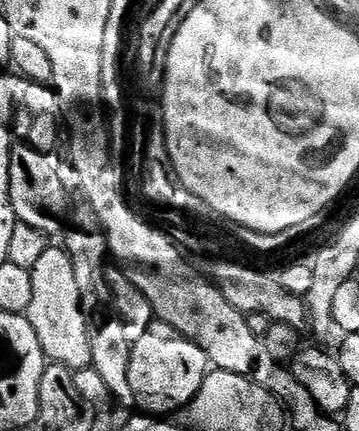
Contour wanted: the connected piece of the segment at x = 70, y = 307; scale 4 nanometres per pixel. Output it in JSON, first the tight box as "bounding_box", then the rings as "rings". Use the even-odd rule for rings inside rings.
{"bounding_box":[27,245,86,368],"rings":[[[49,245],[30,268],[32,299],[27,316],[32,320],[45,358],[59,366],[83,368],[86,363],[85,332],[71,261],[63,246]]]}

